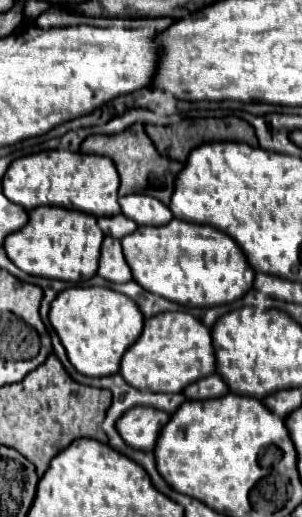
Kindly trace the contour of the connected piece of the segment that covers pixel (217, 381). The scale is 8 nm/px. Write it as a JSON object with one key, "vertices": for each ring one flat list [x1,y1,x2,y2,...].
{"vertices":[[217,373,203,377,201,381,195,381,193,385,183,389,183,395,187,399,213,399,213,397,223,397,225,393,229,393,229,389]]}

